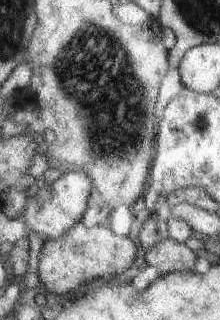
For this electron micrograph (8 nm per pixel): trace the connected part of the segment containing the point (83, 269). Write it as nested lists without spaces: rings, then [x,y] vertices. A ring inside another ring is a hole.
[[[77,221],[59,238],[51,238],[42,243],[38,255],[37,276],[44,293],[63,294],[67,290],[79,288],[85,280],[95,276],[121,274],[129,268],[135,258],[135,244],[126,236],[119,236],[103,225],[83,226]]]

